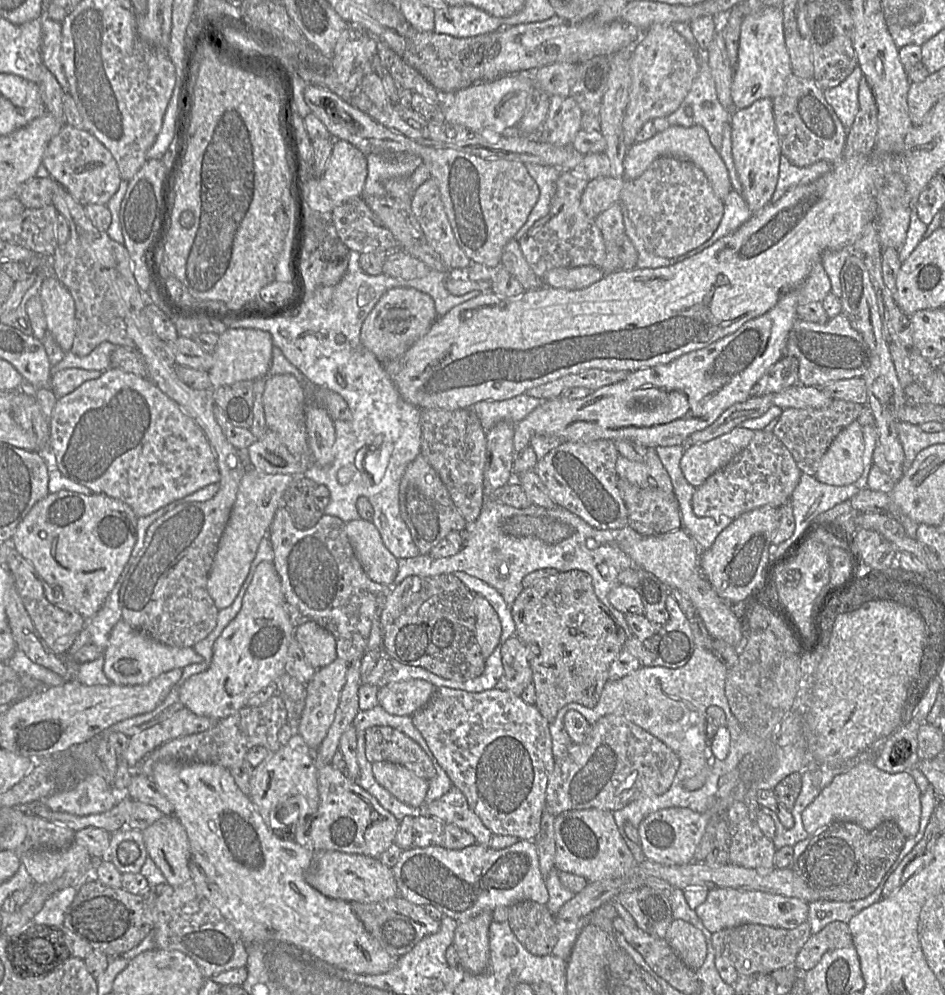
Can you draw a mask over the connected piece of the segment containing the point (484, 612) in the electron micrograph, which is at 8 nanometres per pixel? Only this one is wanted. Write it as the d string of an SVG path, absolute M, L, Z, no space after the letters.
M474 595L475 635L481 655L488 658L495 650L501 638L501 623L489 601L483 596Z

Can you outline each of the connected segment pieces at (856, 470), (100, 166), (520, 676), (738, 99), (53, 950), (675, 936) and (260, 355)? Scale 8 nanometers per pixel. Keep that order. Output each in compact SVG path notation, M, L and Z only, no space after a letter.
M855 420L835 437L821 458L814 477L832 486L854 483L864 470L863 451L863 428Z
M67 124L47 144L41 164L50 178L82 205L106 205L122 182L111 152L88 131Z
M514 635L502 644L501 657L507 686L505 691L520 697L532 683L532 670L527 660L527 649Z
M767 6L761 13L745 16L741 24L738 63L734 68L731 96L735 108L744 109L763 98L780 96L793 74L785 44L783 14L779 7Z
M35 923L9 940L6 953L21 977L44 975L72 957L61 928Z
M673 920L665 940L688 968L696 971L704 963L707 956L706 939L691 923Z
M251 328L226 329L219 335L213 353L213 364L209 370L213 390L239 381L266 378L272 361L273 348L269 332Z

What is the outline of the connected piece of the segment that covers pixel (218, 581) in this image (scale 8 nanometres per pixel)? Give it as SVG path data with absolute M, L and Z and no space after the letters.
M255 468L246 470L208 576L207 591L218 610L228 607L237 597L248 576L261 540L264 536L268 536L275 511L282 505L284 492L296 477L301 476L266 474Z

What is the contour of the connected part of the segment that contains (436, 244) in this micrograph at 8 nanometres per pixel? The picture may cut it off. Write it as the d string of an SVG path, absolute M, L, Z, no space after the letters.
M433 178L427 179L412 193L411 210L423 231L426 244L431 246L440 255L446 268L466 269L471 265L471 260L457 243L445 212L437 183Z

